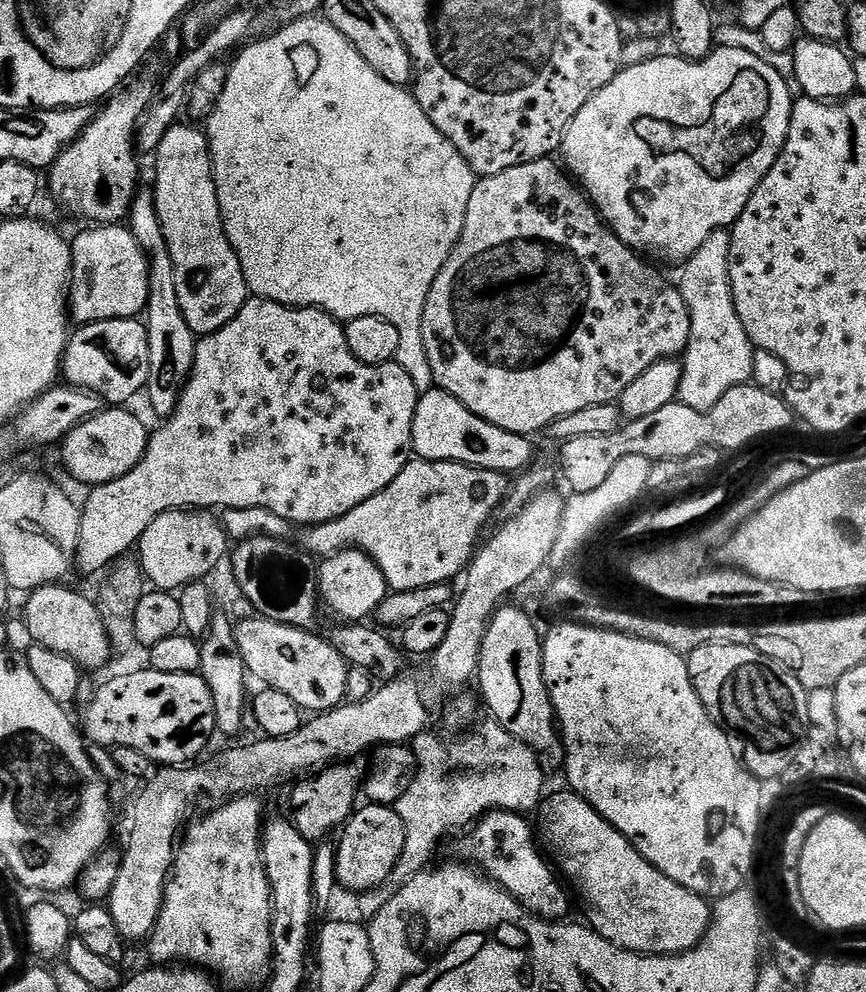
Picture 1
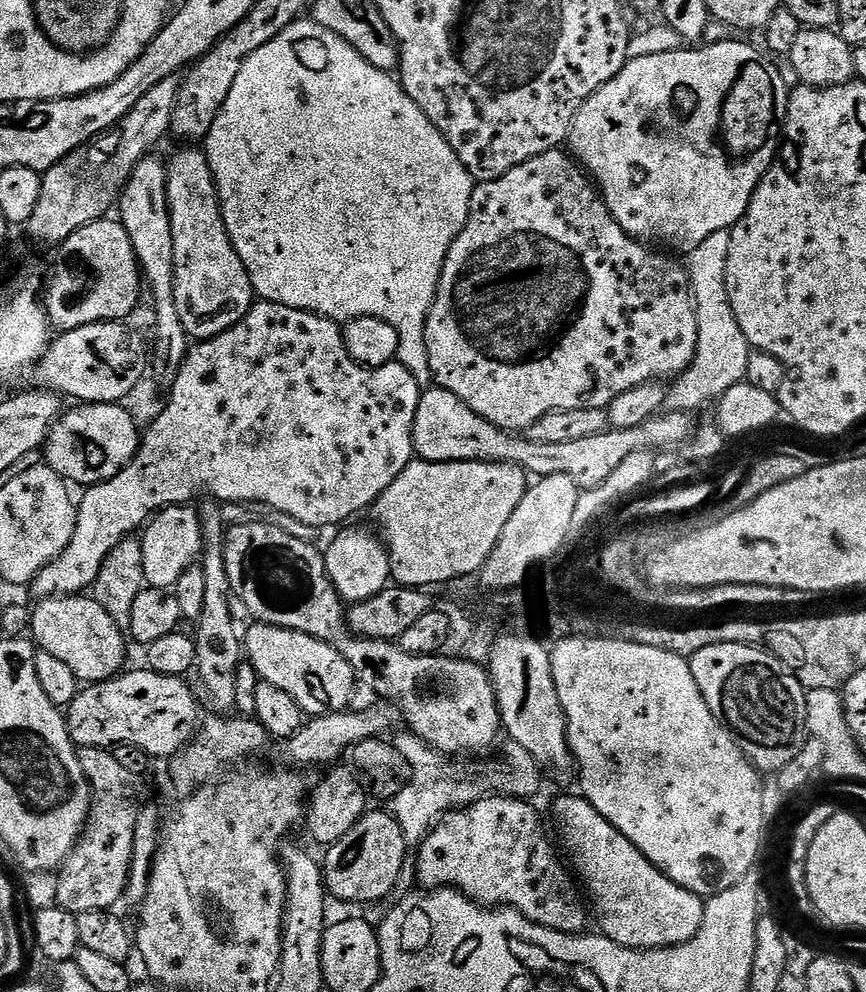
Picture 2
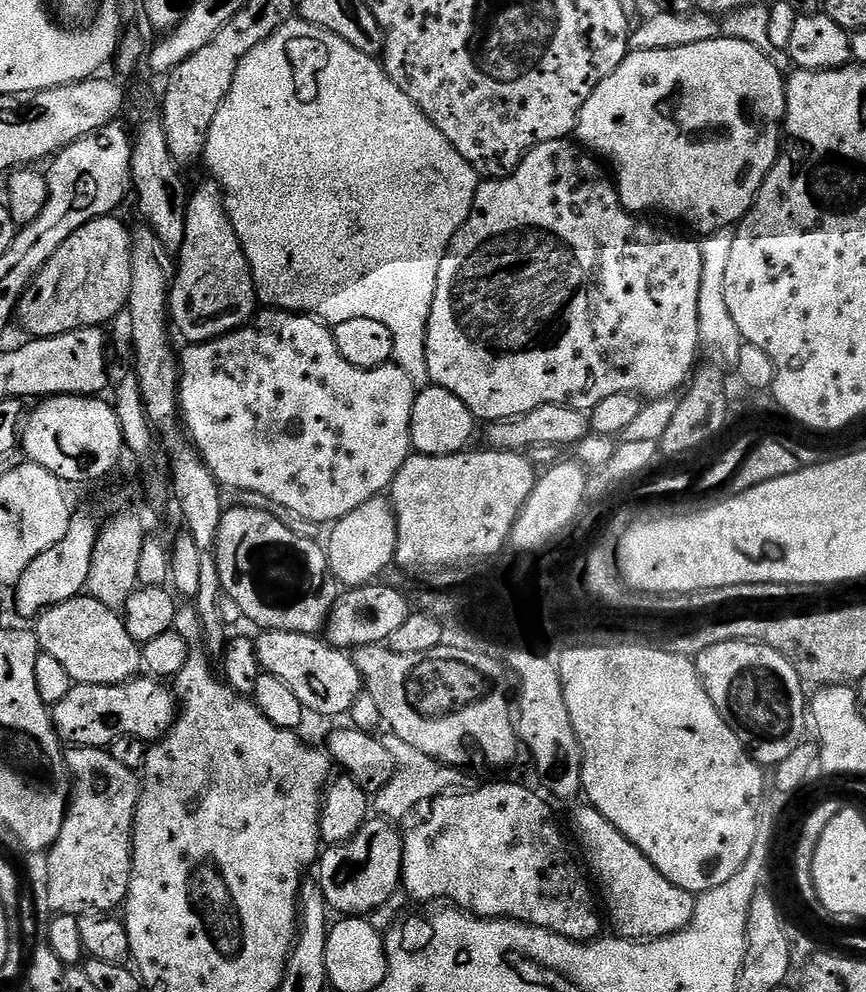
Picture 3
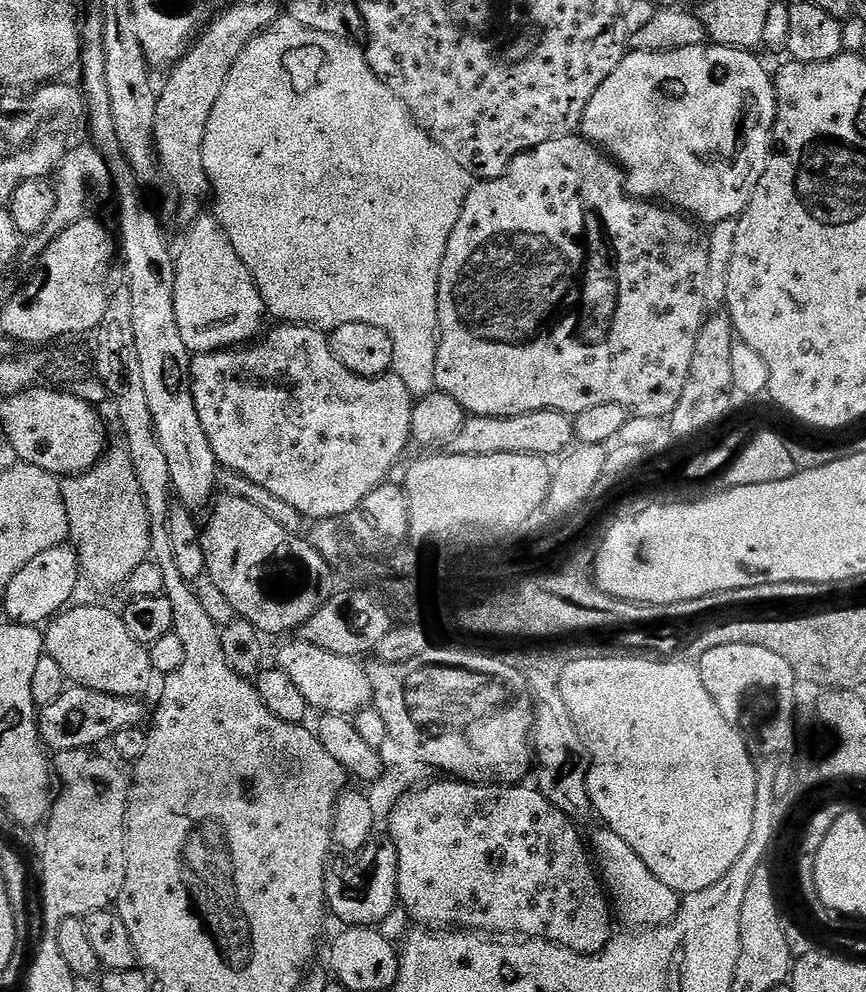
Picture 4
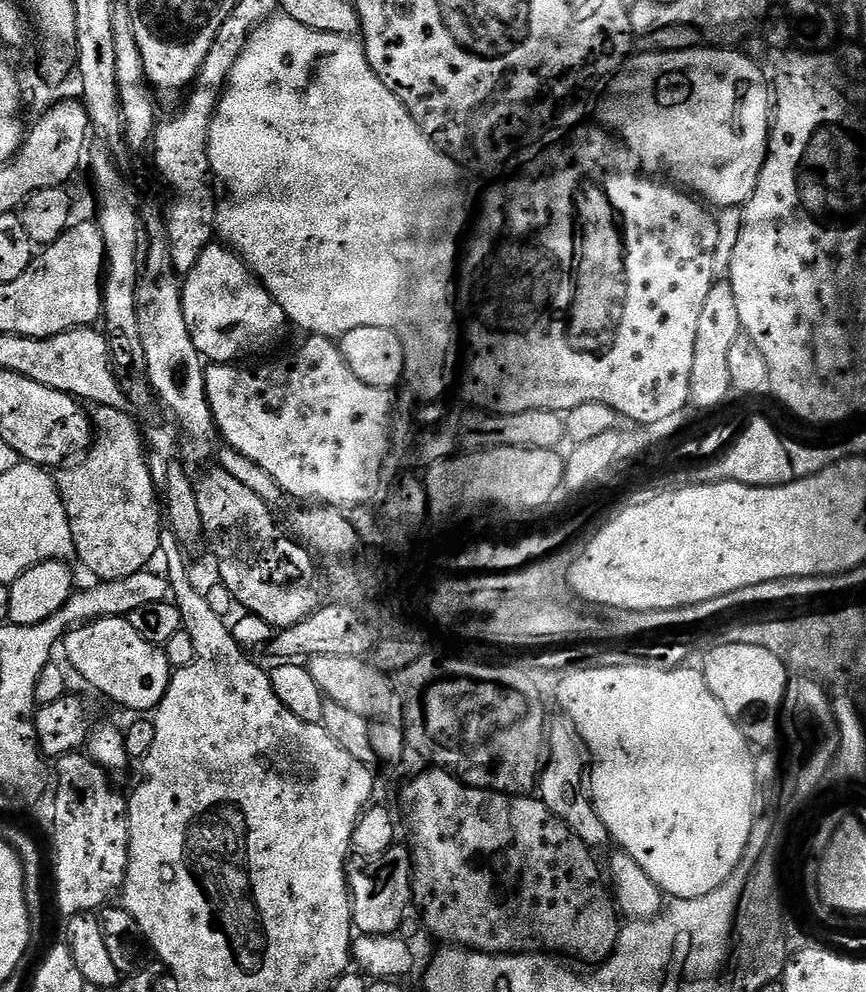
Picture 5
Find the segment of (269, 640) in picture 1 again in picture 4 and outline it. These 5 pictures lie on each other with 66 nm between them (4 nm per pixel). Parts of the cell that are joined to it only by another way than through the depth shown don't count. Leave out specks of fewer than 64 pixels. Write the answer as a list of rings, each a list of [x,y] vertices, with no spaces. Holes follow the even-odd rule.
[[[296,638],[289,648],[280,652],[278,667],[287,674],[290,682],[302,690],[302,698],[306,698],[309,709],[320,714],[351,717],[372,704],[372,687],[367,671],[359,668],[357,661],[351,656],[330,654],[305,640]]]

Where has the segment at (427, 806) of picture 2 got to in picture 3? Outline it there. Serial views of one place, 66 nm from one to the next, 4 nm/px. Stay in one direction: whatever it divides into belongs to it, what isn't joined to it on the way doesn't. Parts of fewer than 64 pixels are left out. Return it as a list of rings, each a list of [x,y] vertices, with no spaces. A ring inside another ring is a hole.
[[[391,734],[383,737],[386,746],[386,754],[390,754],[390,758],[396,767],[394,778],[390,778],[390,782],[374,796],[374,808],[376,808],[381,817],[389,822],[401,822],[419,804],[427,805],[429,802],[451,793],[453,790],[459,789],[460,784],[464,780],[465,773],[461,769],[453,768],[451,764],[443,764],[441,760],[430,758],[430,754],[422,754],[422,750],[414,750],[414,746],[410,746],[410,742],[402,742],[402,738]]]

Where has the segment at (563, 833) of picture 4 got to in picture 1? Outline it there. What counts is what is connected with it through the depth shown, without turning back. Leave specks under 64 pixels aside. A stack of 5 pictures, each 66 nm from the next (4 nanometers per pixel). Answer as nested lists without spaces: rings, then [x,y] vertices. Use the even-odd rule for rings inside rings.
[[[488,812],[481,820],[477,820],[471,831],[463,837],[464,852],[469,856],[467,859],[478,866],[479,871],[495,884],[505,888],[527,912],[541,916],[544,920],[563,921],[568,912],[569,889],[538,847],[533,825],[531,828],[524,820],[527,819],[518,812]]]

